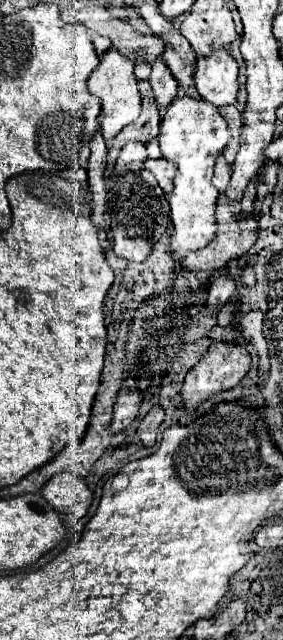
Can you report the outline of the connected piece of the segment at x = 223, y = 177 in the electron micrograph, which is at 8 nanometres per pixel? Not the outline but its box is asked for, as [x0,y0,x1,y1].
[212,156,230,192]

